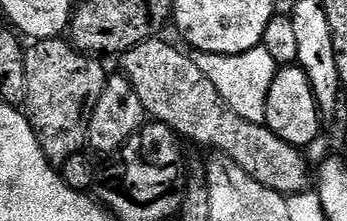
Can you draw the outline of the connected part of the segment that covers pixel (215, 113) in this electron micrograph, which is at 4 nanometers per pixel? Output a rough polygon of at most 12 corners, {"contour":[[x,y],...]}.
{"contour":[[162,38],[120,71],[156,123],[231,158],[286,198],[310,191],[302,149],[241,118]]}

